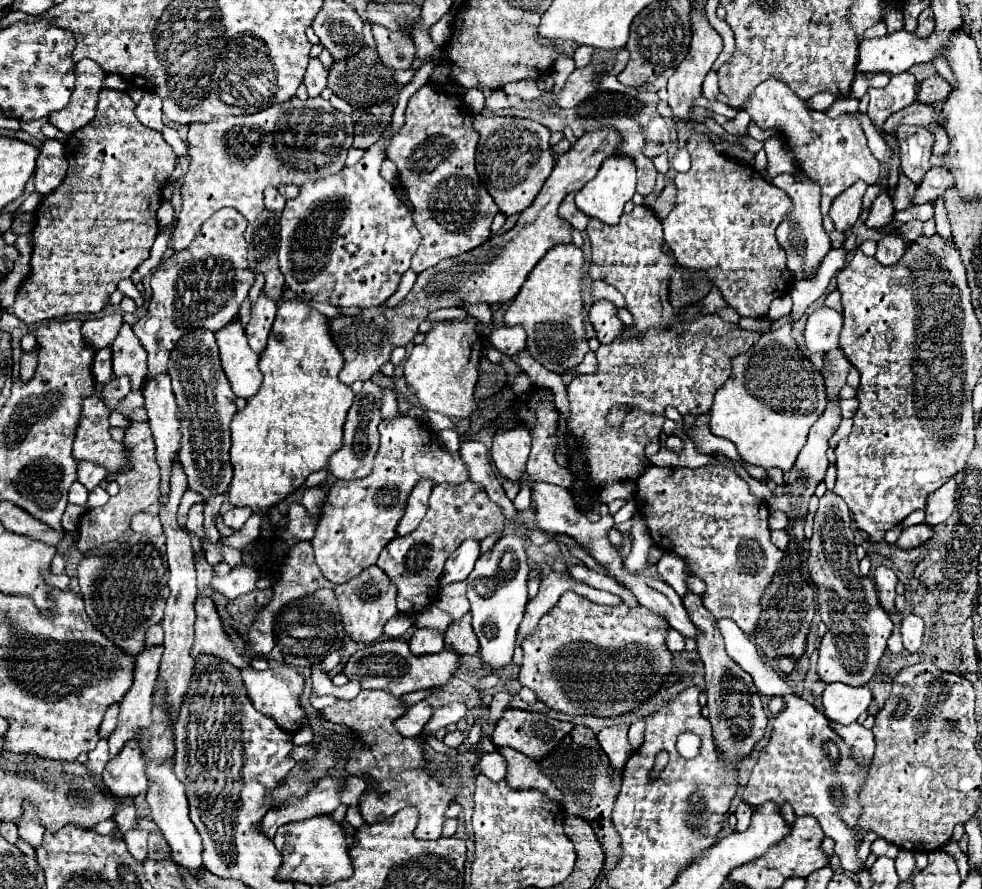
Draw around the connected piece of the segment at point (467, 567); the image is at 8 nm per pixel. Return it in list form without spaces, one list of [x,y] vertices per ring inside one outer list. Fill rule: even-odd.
[[[471,539],[467,543],[463,541],[463,545],[447,559],[441,585],[453,583],[453,581],[465,581],[473,571],[477,557],[479,557],[479,541],[477,539]]]

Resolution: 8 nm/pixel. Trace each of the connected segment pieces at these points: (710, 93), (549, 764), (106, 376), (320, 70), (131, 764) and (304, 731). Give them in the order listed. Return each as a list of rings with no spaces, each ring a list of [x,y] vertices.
[[[709,71],[705,81],[703,81],[703,95],[707,99],[715,99],[715,95],[719,93],[719,87],[717,87],[717,71]]]
[[[577,725],[547,757],[537,761],[537,765],[563,791],[565,811],[593,823],[595,835],[601,841],[605,855],[619,855],[619,835],[613,827],[611,811],[621,789],[621,775],[611,769],[611,763],[605,757],[597,735],[589,727]]]
[[[111,347],[107,349],[99,349],[95,353],[93,359],[93,377],[97,383],[107,383],[113,377],[113,369],[111,369]]]
[[[309,59],[309,67],[303,83],[309,91],[309,97],[317,97],[327,87],[327,69],[319,59]]]
[[[127,741],[115,759],[109,759],[107,767],[103,769],[103,781],[117,797],[137,797],[147,791],[143,761],[133,741]]]
[[[305,723],[305,725],[303,725],[303,728],[300,731],[291,734],[291,738],[293,744],[299,746],[311,743],[313,740],[312,736],[314,735],[315,734],[311,729],[311,725],[309,725],[309,723]]]

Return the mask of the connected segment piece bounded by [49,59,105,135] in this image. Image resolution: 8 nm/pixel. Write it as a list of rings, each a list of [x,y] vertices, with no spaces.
[[[81,59],[75,63],[75,89],[67,109],[49,115],[49,123],[55,125],[65,135],[75,133],[85,127],[95,117],[97,93],[103,87],[105,71],[91,59]]]

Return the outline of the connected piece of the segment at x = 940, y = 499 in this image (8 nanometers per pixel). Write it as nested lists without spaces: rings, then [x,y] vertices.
[[[947,479],[931,497],[927,497],[927,507],[925,507],[925,523],[927,525],[939,525],[943,523],[951,513],[953,513],[953,503],[955,503],[955,479]]]

